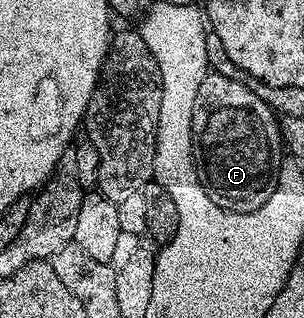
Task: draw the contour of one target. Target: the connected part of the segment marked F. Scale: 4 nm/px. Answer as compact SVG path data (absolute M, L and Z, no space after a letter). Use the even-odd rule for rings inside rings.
M200 99L192 105L194 163L198 166L198 180L217 207L248 213L260 209L278 184L278 169L284 158L280 119L263 99L260 101L260 105L264 105L262 109L246 105L250 101L238 105L234 105L236 101L228 103L210 101L202 111L198 111Z

